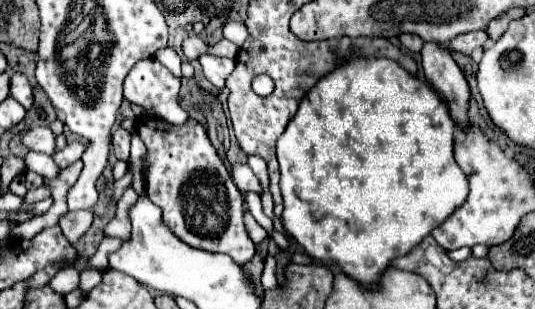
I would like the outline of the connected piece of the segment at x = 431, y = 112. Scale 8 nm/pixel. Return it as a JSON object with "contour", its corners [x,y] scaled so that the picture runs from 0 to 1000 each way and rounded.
{"contour":[[[658,184],[643,204],[636,204],[624,230],[606,243],[561,327],[553,372],[542,385],[535,424],[520,450],[520,521],[523,521],[523,605],[531,638],[531,689],[527,722],[535,748],[568,799],[576,825],[587,825],[594,845],[602,845],[613,864],[624,864],[632,877],[650,883],[658,903],[677,916],[680,929],[692,929],[707,909],[714,877],[729,858],[733,832],[759,825],[778,786],[785,786],[796,761],[804,761],[819,728],[826,728],[837,696],[845,696],[875,638],[875,579],[867,553],[849,521],[849,424],[852,398],[841,379],[834,327],[793,262],[766,243],[748,204],[721,184],[699,184],[699,191],[669,191]]]}

